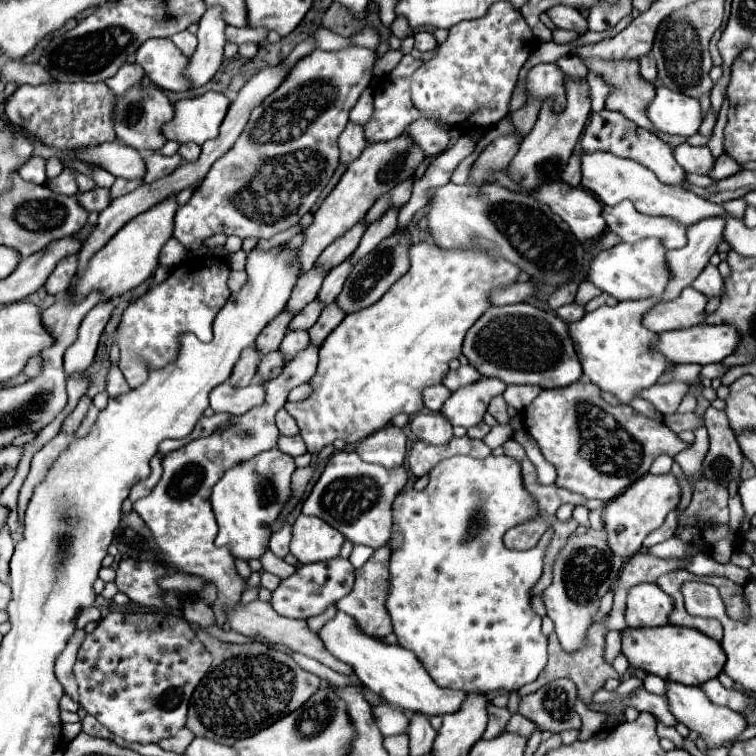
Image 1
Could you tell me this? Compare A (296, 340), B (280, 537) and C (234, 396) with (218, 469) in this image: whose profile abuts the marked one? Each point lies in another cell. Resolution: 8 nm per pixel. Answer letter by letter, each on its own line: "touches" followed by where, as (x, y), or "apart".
A: touches (297, 354)
B: apart
C: touches (256, 406)

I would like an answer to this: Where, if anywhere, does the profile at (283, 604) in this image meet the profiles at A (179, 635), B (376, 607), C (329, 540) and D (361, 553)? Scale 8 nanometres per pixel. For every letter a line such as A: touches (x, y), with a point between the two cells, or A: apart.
A: apart
B: touches (351, 589)
C: touches (321, 561)
D: touches (351, 563)

